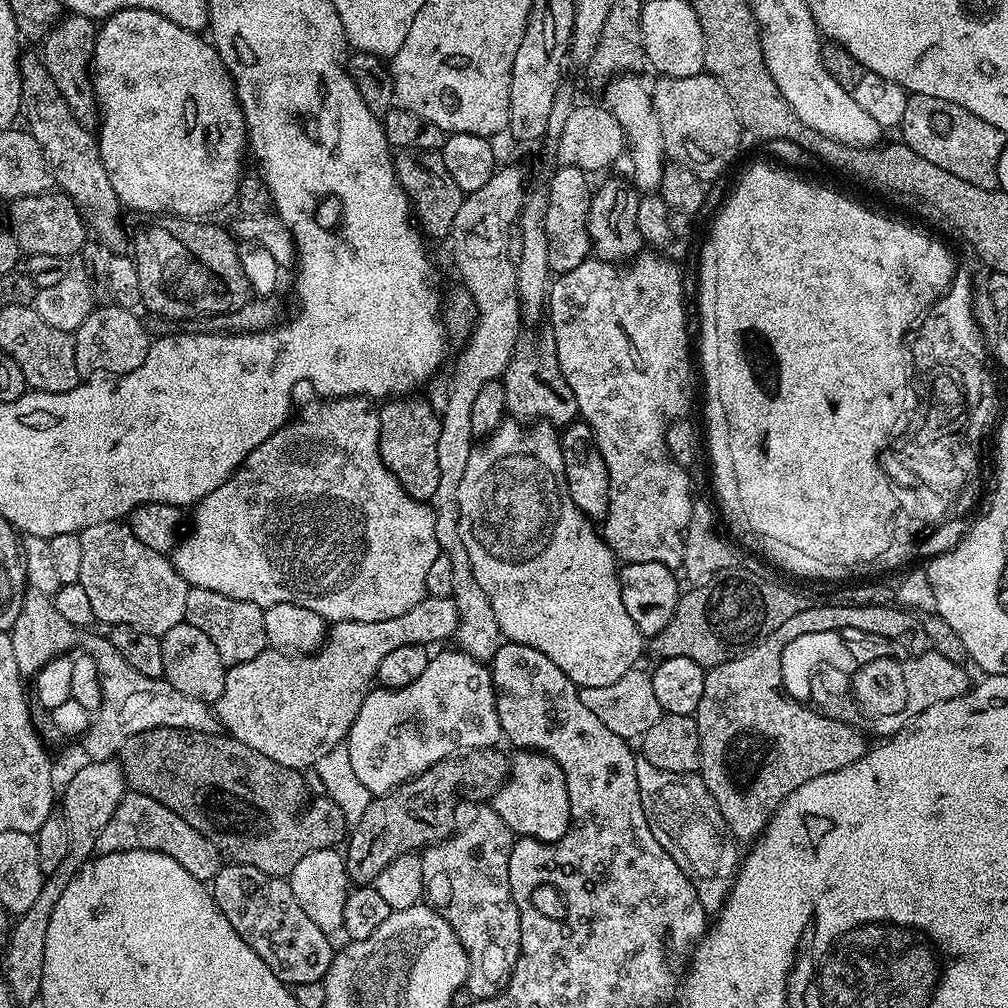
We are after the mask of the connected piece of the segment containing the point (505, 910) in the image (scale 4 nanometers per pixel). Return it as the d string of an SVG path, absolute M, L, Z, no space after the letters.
M485 810L477 820L446 840L425 847L422 852L422 878L427 903L436 909L458 934L468 955L468 982L466 992L472 1000L491 1000L499 997L510 982L514 966L520 957L520 911L512 897L510 886L510 850L514 834L498 818L498 814Z

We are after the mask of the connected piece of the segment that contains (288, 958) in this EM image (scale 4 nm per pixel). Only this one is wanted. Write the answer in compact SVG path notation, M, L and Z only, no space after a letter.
M228 862L210 882L210 891L230 926L238 930L242 942L270 966L283 984L295 986L323 981L332 965L334 947L328 941L329 933L318 930L302 906L298 906L298 898L294 898L287 879L262 874L254 866Z

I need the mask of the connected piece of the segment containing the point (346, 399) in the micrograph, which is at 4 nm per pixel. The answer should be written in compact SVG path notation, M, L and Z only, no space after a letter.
M337 396L316 400L310 401L301 410L300 420L293 419L274 434L270 434L270 438L266 438L262 446L258 446L249 454L246 463L235 476L231 476L218 490L214 490L206 499L195 505L193 512L196 513L190 516L190 527L183 539L177 543L170 559L178 574L182 574L189 586L214 590L218 594L226 594L226 598L238 598L242 602L254 602L263 609L275 604L306 606L306 610L314 610L314 614L318 614L326 622L382 622L386 618L398 618L398 614L406 614L406 610L418 606L418 602L422 602L428 595L426 574L434 563L434 558L442 554L438 538L434 534L435 511L425 501L409 496L408 491L398 482L398 478L394 478L392 471L382 462L380 414L371 399L363 396Z

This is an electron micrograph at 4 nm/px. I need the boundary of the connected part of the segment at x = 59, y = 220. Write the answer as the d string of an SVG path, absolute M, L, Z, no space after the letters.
M49 190L38 194L37 196L27 196L26 198L18 198L11 201L6 217L8 229L14 234L14 238L18 242L21 253L33 256L34 254L50 254L51 256L63 256L72 258L75 252L80 252L84 248L84 224L86 228L86 220L82 215L81 209L76 207L70 197L65 196L59 190Z

